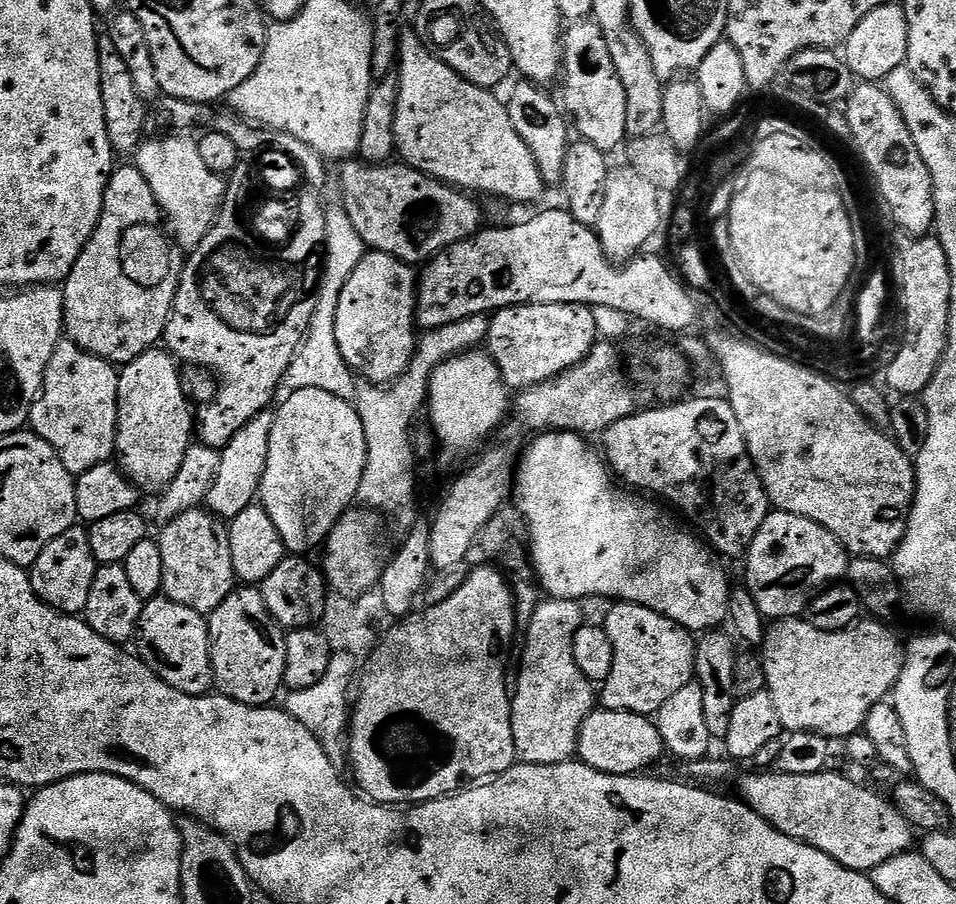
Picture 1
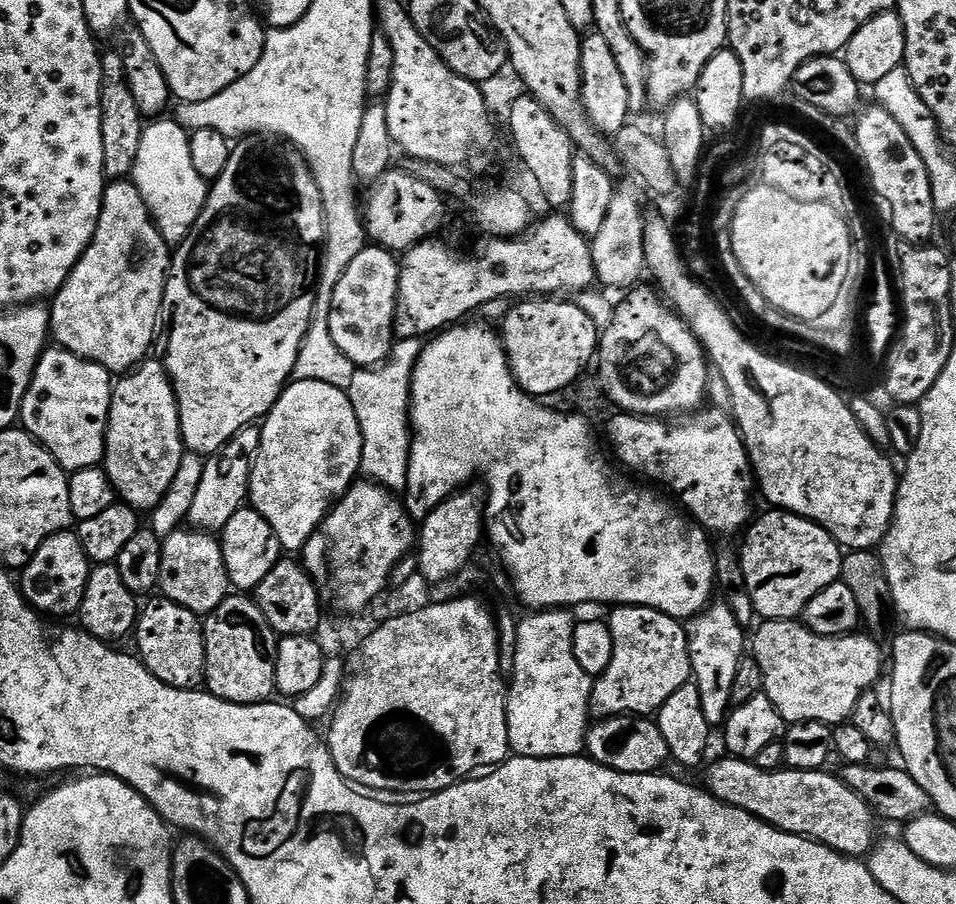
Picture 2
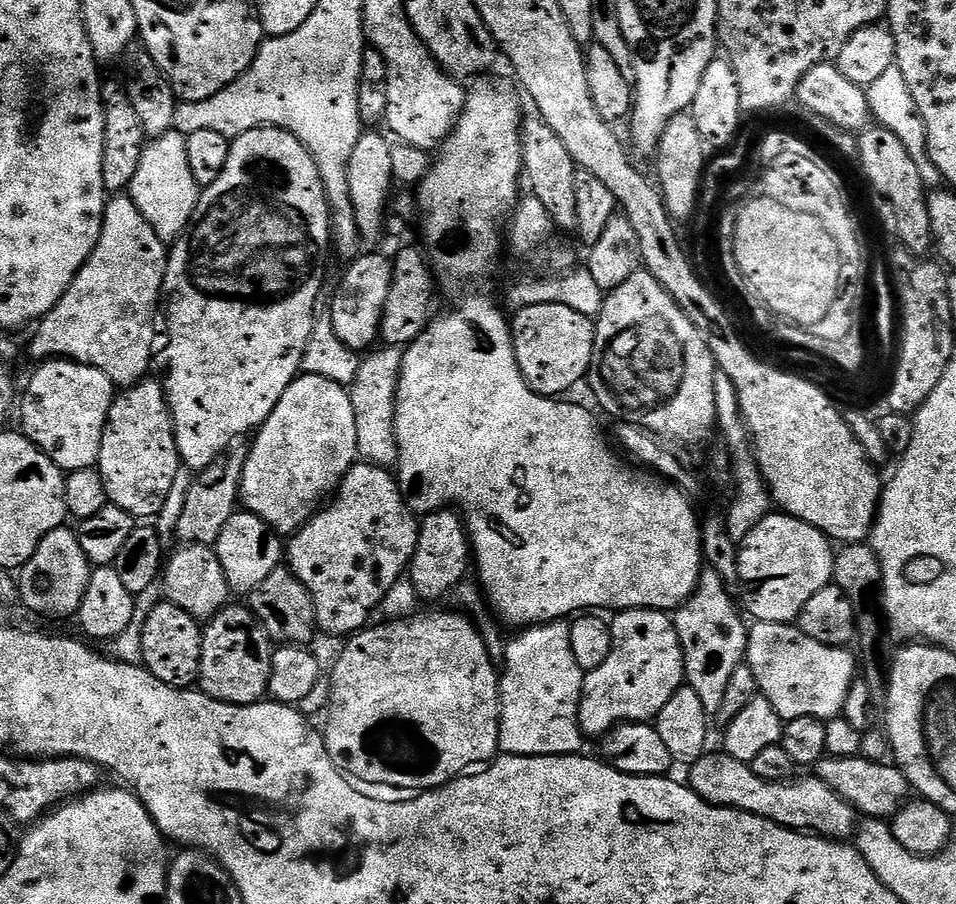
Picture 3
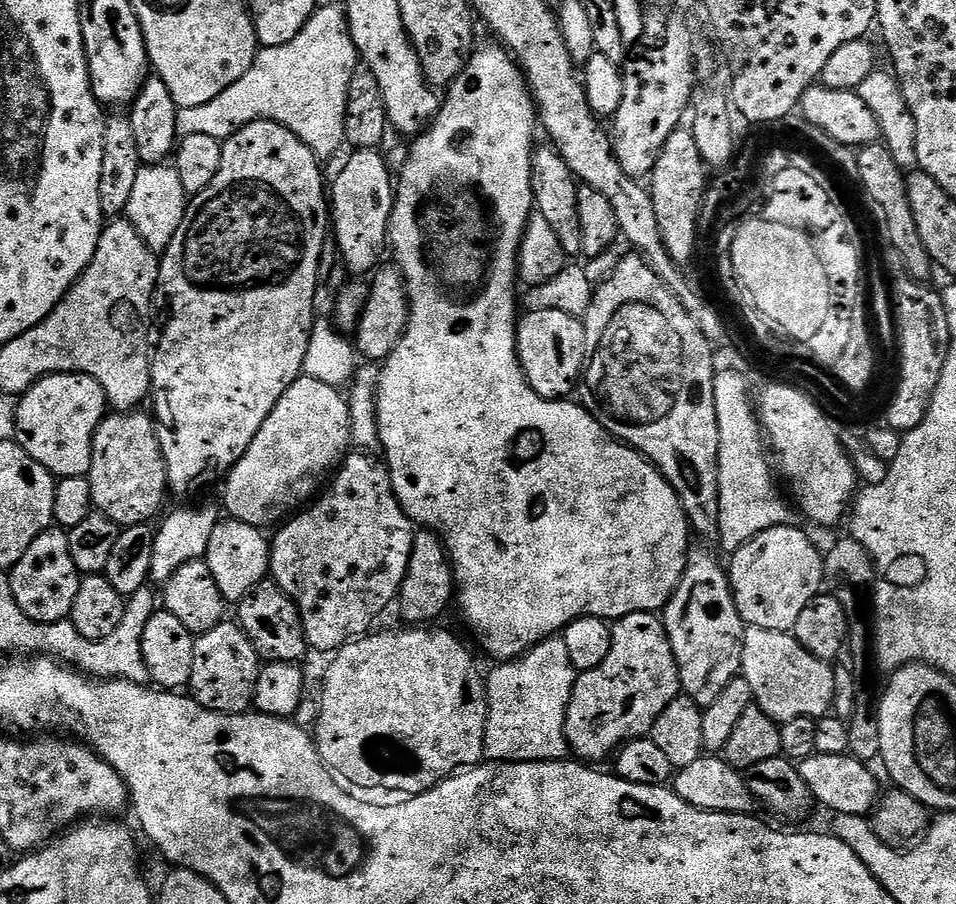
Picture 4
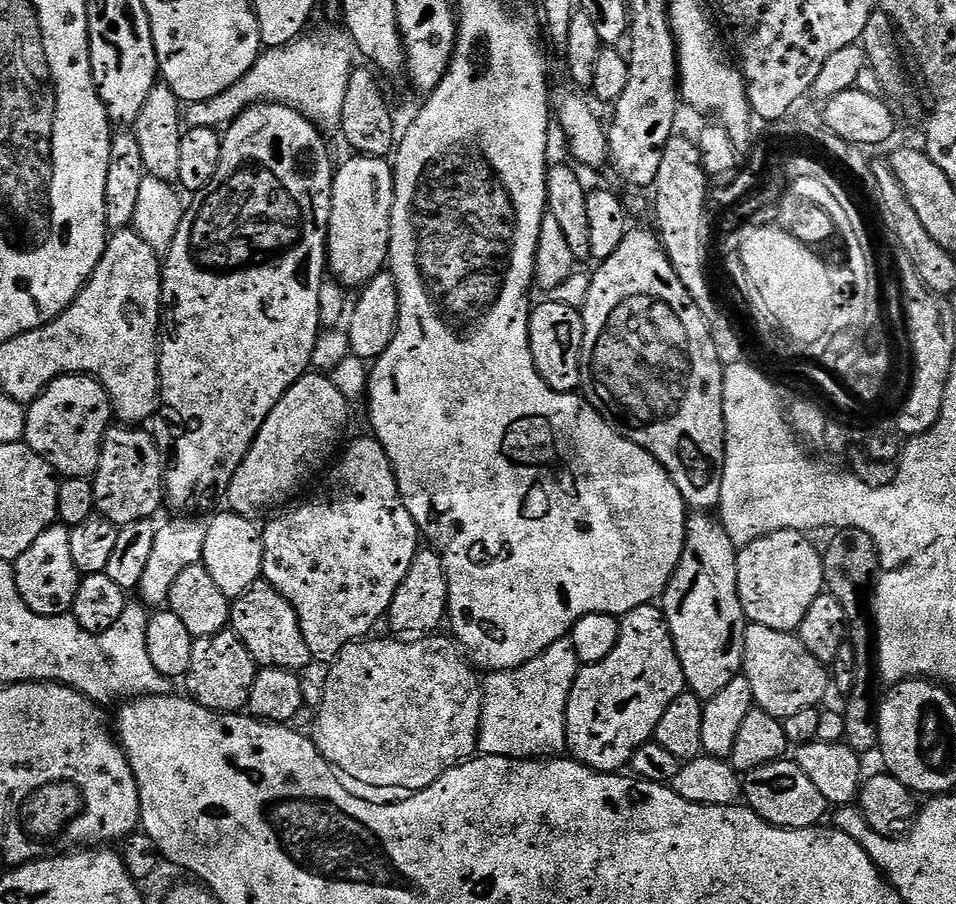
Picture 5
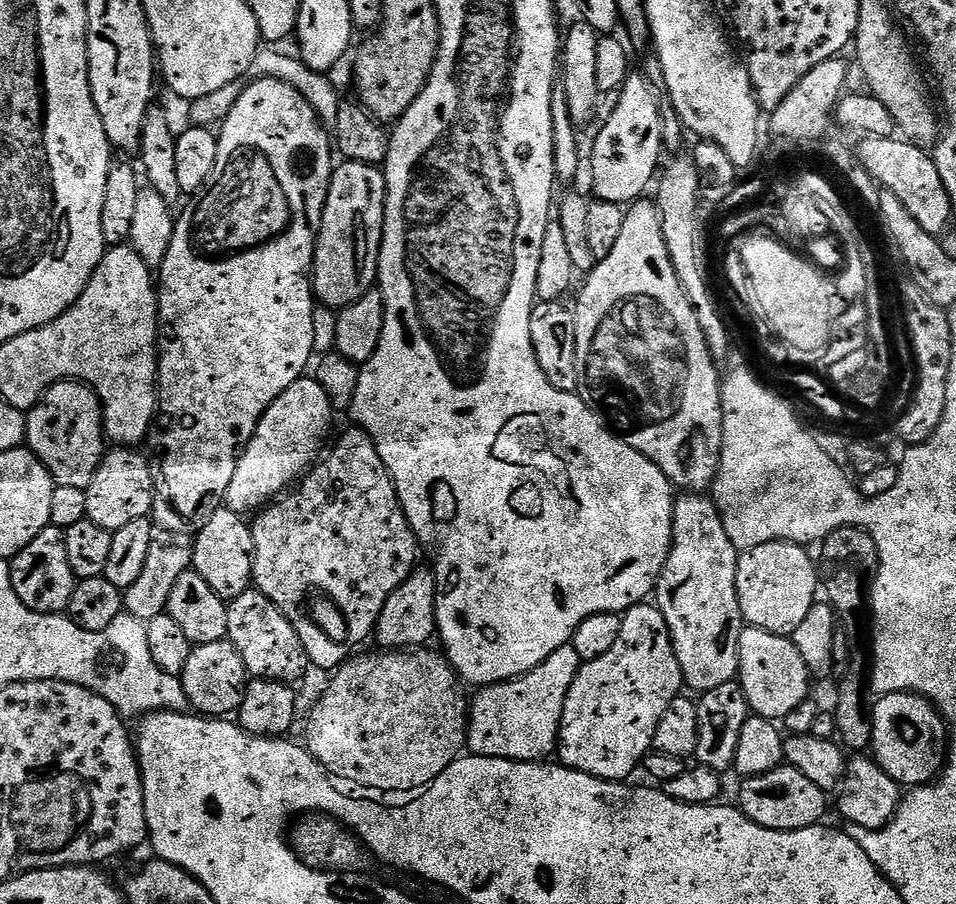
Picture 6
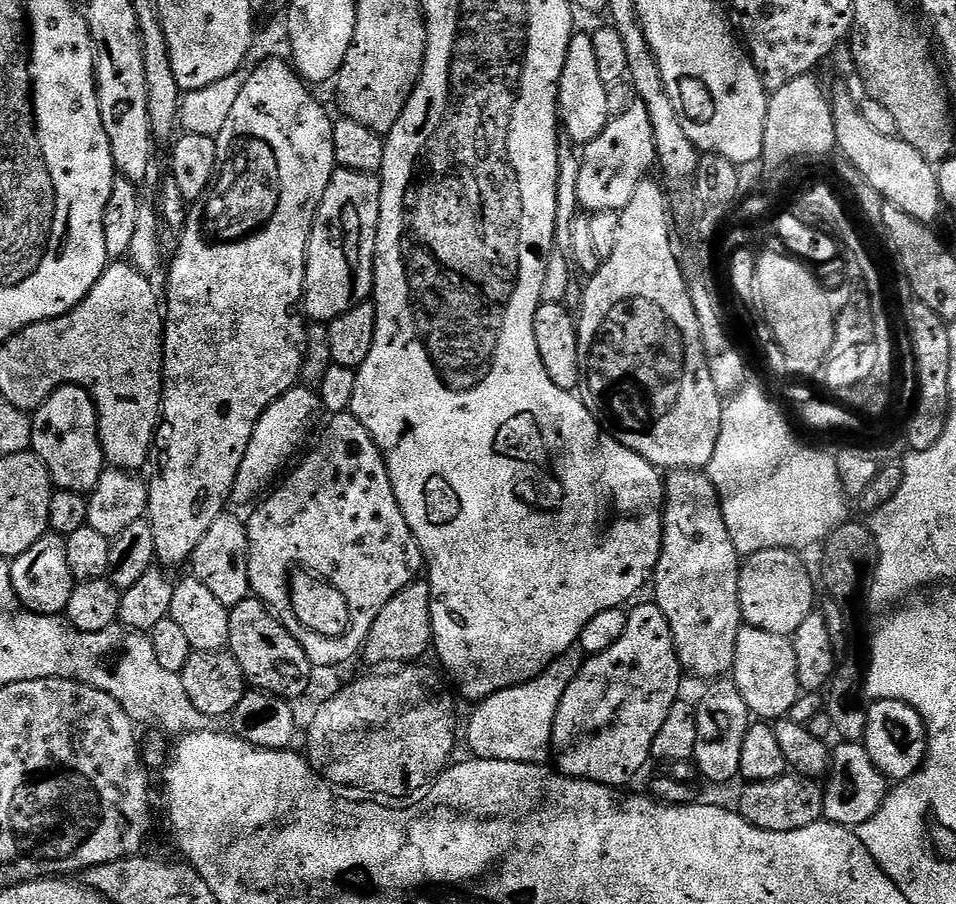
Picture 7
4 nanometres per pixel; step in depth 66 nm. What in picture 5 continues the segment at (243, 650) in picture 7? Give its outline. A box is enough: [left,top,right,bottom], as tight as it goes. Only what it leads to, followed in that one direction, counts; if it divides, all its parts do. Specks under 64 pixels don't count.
[231,580,313,674]

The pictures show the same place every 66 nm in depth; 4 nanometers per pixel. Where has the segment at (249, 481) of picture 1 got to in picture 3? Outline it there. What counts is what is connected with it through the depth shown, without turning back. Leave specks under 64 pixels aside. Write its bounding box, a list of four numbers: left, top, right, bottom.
[175,444,248,545]

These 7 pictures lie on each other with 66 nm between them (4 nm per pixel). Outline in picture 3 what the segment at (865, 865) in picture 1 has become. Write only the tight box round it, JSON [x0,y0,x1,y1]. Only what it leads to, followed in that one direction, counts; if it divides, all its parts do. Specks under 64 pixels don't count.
[686,750,858,842]

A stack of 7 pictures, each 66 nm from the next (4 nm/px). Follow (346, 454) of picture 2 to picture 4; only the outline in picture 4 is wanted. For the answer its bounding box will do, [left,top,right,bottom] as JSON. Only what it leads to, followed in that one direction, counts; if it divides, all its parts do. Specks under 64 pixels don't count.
[224,375,352,526]

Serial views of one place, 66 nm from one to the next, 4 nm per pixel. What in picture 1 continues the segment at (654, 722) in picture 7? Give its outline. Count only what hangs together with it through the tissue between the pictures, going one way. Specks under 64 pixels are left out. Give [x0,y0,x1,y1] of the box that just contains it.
[599,602,697,717]

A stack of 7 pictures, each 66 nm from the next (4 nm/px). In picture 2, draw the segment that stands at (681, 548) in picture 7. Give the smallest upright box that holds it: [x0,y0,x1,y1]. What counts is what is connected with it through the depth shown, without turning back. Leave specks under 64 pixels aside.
[686,603,746,726]

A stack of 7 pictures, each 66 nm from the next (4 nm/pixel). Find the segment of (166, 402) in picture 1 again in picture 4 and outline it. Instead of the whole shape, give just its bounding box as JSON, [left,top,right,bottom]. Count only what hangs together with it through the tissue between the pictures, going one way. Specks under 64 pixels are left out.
[92,410,170,526]

